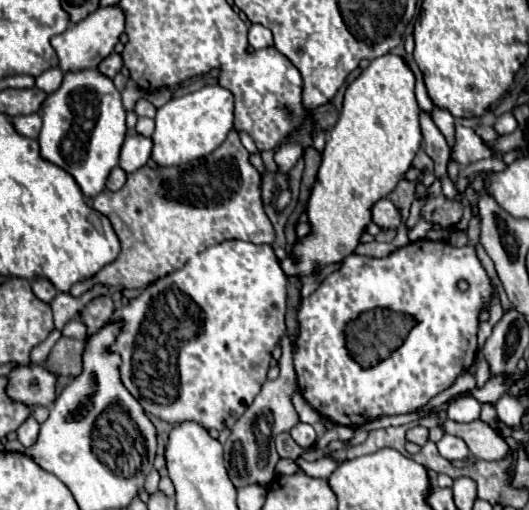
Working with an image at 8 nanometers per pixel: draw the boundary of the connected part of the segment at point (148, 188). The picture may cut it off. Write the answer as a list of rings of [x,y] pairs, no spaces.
[[[230,130],[226,142],[200,160],[192,160],[188,164],[172,168],[138,168],[136,172],[128,174],[126,186],[122,186],[122,190],[102,190],[98,196],[92,198],[92,206],[110,218],[122,244],[120,256],[104,270],[100,270],[100,274],[92,278],[92,284],[102,282],[106,286],[120,284],[120,288],[144,288],[150,282],[172,274],[174,270],[180,270],[194,254],[204,252],[208,246],[220,244],[224,240],[272,244],[276,238],[260,198],[260,172],[252,166],[250,152],[242,146],[236,130]]]

